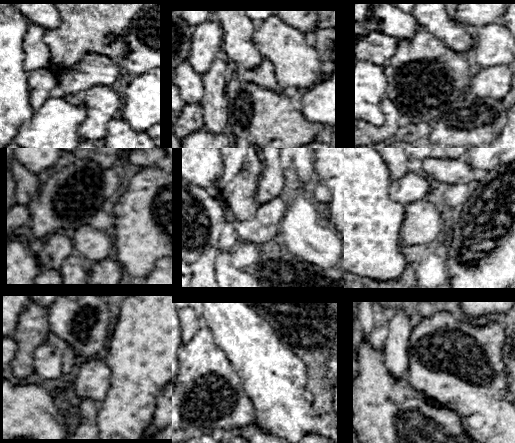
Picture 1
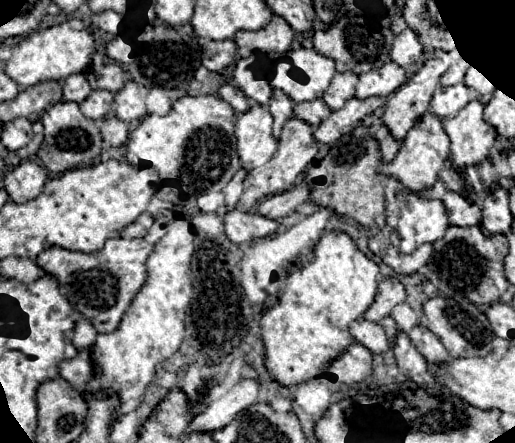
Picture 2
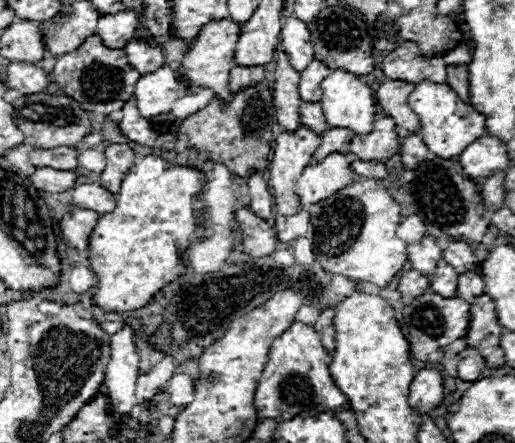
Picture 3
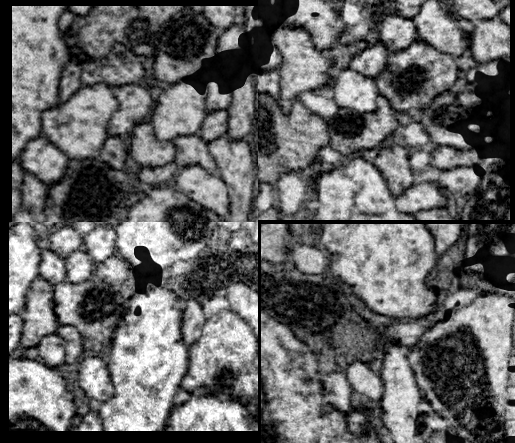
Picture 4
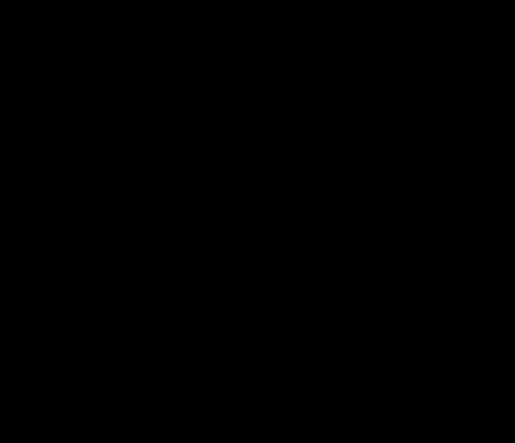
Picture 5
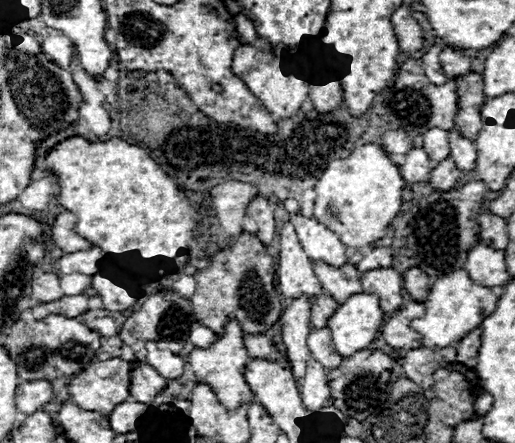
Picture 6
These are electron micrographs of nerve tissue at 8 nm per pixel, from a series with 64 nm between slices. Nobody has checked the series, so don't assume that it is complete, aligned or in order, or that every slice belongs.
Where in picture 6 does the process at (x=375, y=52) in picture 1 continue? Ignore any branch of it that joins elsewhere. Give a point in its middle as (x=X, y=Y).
(x=144, y=383)

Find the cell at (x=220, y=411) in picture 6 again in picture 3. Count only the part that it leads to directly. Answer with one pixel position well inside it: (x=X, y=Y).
(x=192, y=9)

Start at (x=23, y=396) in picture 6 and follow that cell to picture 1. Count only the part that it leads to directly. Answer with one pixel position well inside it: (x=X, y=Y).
(x=495, y=84)

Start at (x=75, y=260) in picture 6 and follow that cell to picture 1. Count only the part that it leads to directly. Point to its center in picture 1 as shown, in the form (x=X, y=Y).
(x=414, y=188)

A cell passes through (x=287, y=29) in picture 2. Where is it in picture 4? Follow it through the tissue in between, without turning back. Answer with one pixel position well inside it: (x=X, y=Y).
(x=136, y=103)

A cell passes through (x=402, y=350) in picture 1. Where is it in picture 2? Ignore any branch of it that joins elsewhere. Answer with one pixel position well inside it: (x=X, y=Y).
(x=245, y=394)

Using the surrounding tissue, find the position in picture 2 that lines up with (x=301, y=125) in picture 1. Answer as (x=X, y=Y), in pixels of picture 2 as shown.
(x=375, y=202)

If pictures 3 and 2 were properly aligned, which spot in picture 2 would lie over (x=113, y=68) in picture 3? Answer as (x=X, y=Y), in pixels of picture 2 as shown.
(x=466, y=248)

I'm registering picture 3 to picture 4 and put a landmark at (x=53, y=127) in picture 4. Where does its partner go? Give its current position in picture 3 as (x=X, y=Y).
(x=473, y=122)

